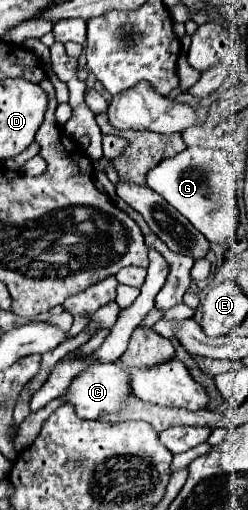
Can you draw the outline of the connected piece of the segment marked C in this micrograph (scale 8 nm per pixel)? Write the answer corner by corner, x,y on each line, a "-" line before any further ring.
107,363
107,365
91,365
87,371
79,373
79,377
75,377
67,389
59,395
59,399
63,399
63,403
69,403
75,407
75,413
81,419
97,419
101,413
113,413
121,409
121,401
131,395
129,391
129,375
125,369
121,369
115,363

